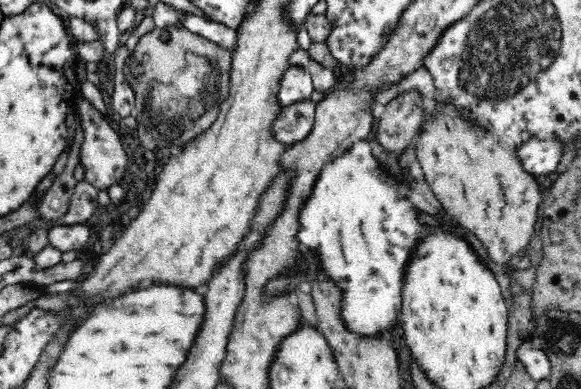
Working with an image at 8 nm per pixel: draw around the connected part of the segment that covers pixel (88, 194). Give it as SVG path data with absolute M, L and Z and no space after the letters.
M86 180L77 182L69 202L68 212L59 219L59 222L50 222L50 229L93 222L96 208L99 206L96 199L98 191Z

